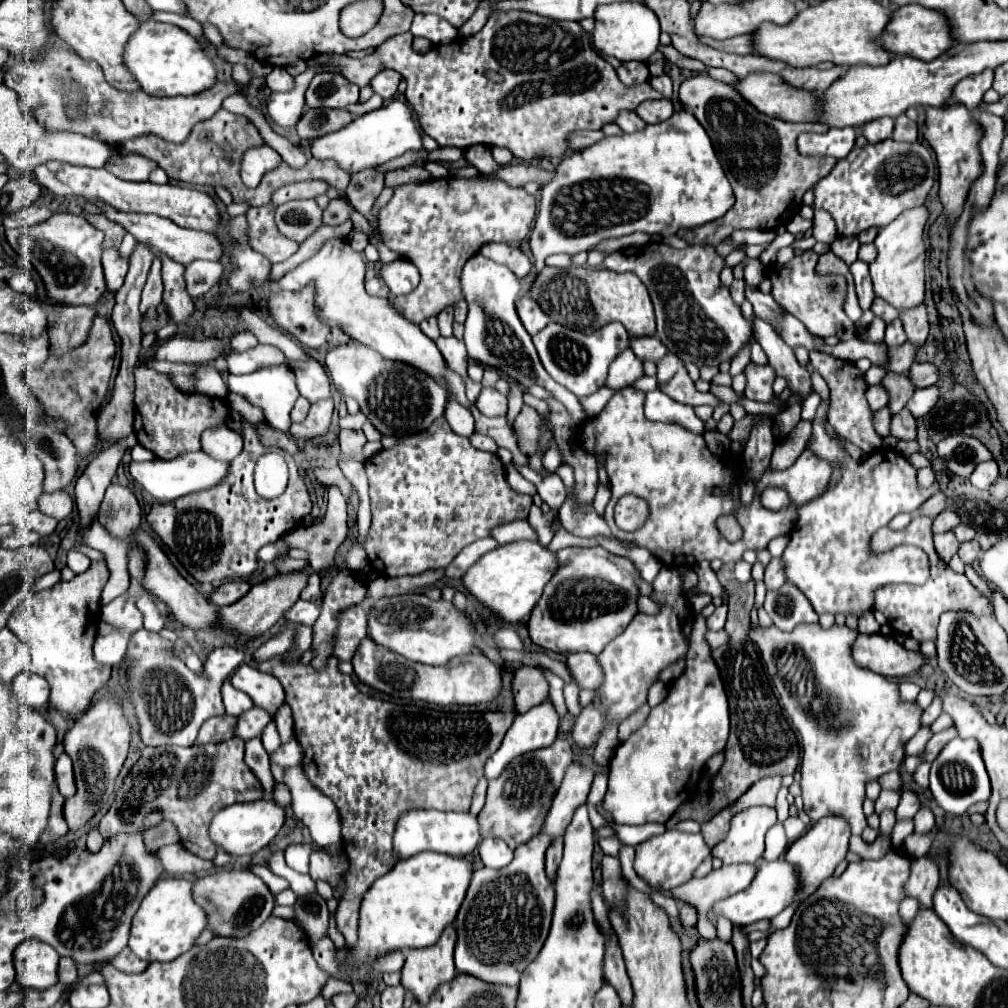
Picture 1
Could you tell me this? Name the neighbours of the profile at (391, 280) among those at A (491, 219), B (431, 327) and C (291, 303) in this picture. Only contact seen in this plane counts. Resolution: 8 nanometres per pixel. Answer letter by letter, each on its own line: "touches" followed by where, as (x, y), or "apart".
A: touches (418, 282)
B: apart
C: apart

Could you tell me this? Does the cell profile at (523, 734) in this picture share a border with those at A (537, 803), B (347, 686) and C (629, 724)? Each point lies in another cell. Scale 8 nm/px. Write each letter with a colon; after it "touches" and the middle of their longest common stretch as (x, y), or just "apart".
A: touches (523, 754)
B: touches (499, 745)
C: apart

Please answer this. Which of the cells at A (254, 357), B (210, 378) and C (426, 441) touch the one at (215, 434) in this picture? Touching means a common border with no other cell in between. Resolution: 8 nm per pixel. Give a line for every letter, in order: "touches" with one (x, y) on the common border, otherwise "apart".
A: apart
B: apart
C: apart

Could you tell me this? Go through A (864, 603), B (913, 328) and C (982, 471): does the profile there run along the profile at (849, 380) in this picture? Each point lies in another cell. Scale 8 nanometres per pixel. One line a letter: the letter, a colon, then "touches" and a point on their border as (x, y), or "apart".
A: touches (828, 408)
B: apart
C: apart

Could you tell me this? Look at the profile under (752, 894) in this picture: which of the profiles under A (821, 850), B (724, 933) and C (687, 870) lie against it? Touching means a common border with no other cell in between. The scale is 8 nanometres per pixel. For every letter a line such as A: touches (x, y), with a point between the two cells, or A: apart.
A: touches (796, 877)
B: touches (726, 918)
C: apart

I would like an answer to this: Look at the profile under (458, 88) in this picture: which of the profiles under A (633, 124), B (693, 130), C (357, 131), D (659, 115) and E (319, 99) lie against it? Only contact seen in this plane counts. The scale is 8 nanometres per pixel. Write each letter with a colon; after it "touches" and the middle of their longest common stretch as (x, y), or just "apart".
A: touches (622, 110)
B: touches (563, 157)
C: touches (415, 114)
D: touches (648, 99)
E: touches (347, 79)

